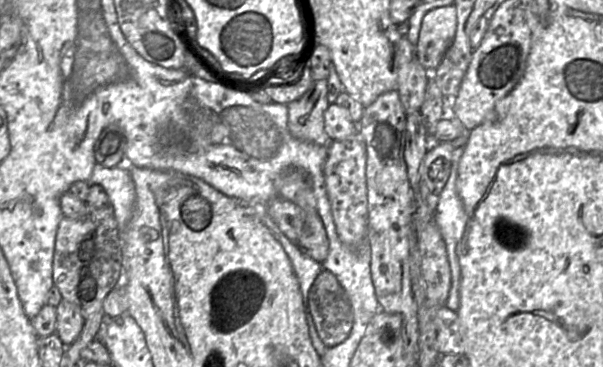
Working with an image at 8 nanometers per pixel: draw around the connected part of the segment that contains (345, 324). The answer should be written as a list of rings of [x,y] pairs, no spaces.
[[[327,270],[319,273],[311,286],[308,302],[324,345],[329,348],[345,341],[353,326],[353,311],[345,290],[333,273]]]

